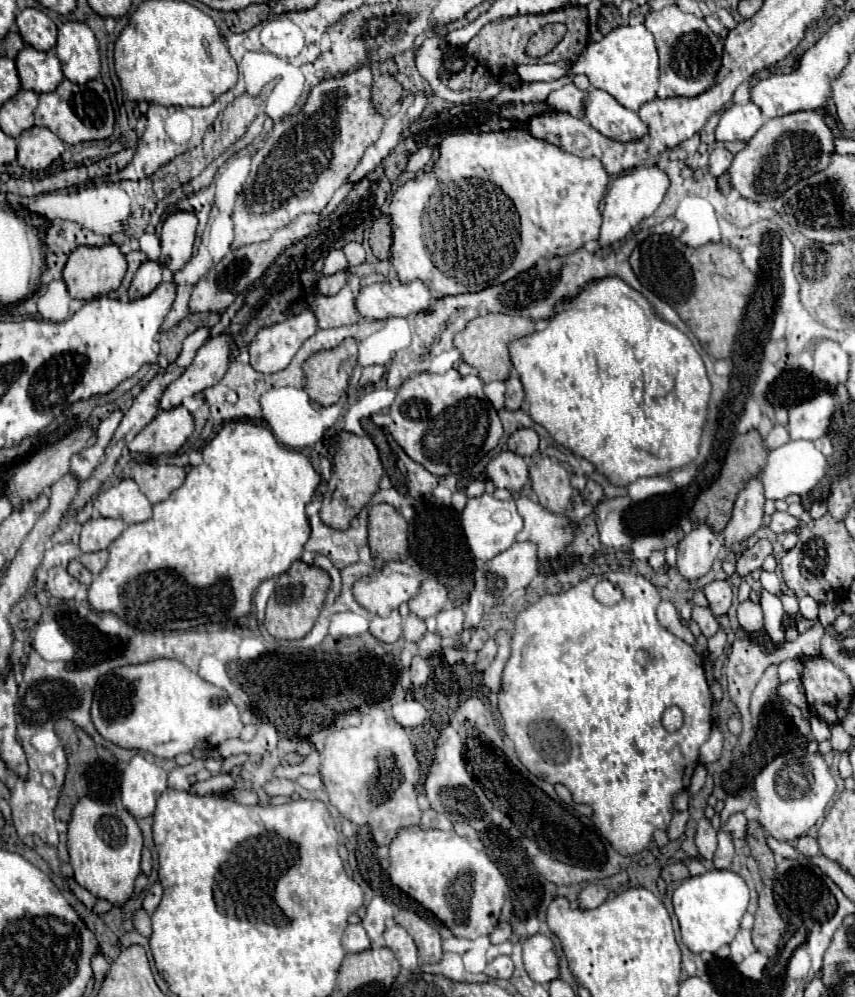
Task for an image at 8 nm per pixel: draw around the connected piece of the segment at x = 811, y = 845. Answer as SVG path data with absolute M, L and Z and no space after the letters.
M801 836L797 842L797 852L801 852L803 856L817 856L819 854L817 840L811 836Z

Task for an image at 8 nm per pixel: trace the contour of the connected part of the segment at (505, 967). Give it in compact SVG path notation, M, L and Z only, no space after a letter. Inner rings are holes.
M497 956L495 960L491 960L487 964L485 974L491 976L493 980L497 980L497 978L511 978L511 974L513 974L513 960L509 956Z

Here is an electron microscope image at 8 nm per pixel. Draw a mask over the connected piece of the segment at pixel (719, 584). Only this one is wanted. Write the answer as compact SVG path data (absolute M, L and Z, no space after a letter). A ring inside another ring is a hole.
M715 580L705 586L705 596L713 614L727 614L733 600L733 588L727 580Z

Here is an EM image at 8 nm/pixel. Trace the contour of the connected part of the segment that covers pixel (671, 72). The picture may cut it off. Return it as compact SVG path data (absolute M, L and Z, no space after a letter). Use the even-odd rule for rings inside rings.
M669 4L659 12L651 12L645 18L645 26L655 36L655 44L659 50L659 98L695 98L711 88L723 58L723 40L711 32L703 18L697 18L695 14L685 14L675 4Z

